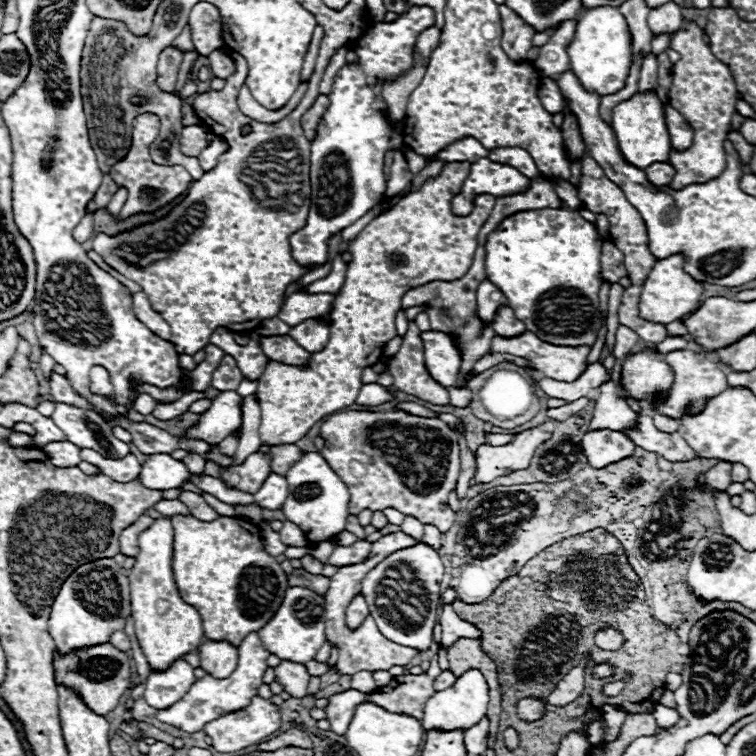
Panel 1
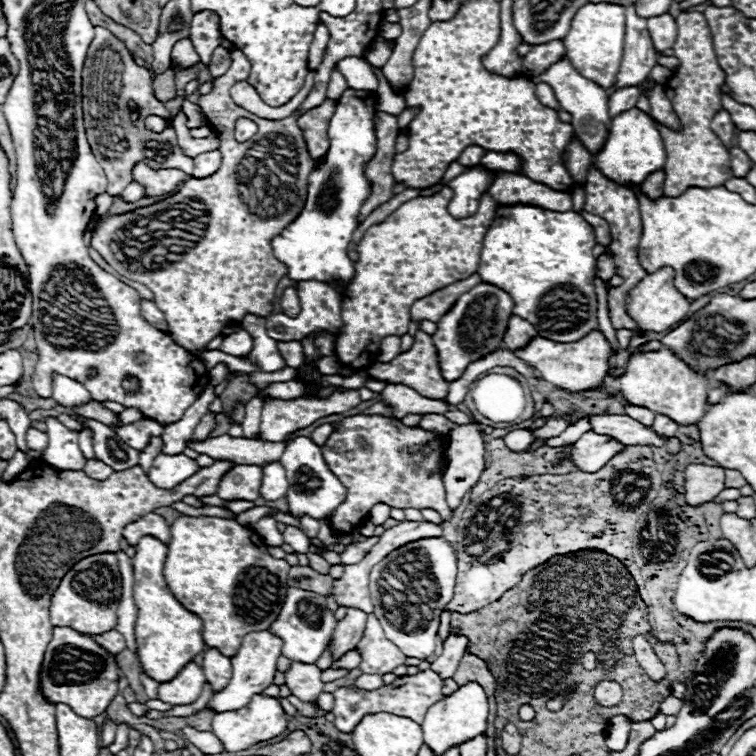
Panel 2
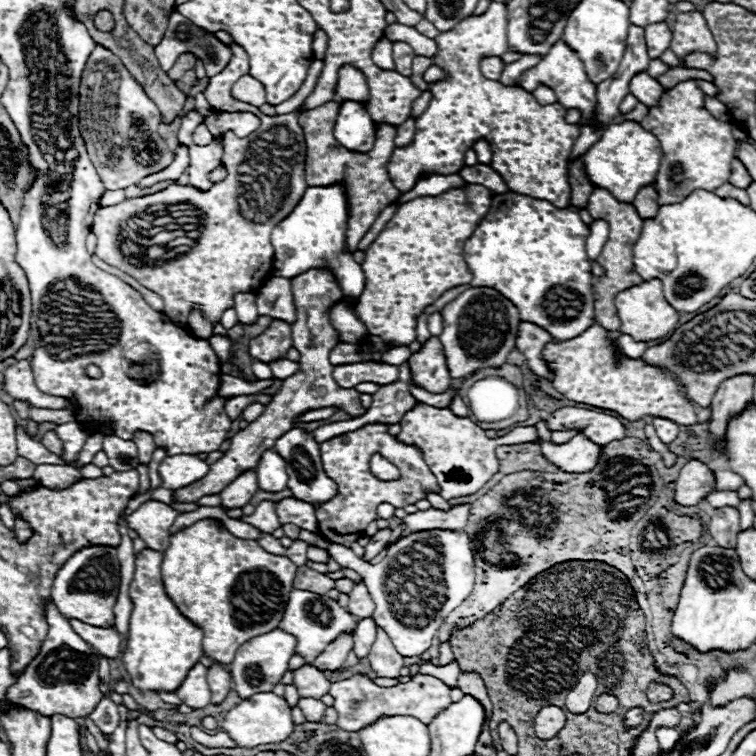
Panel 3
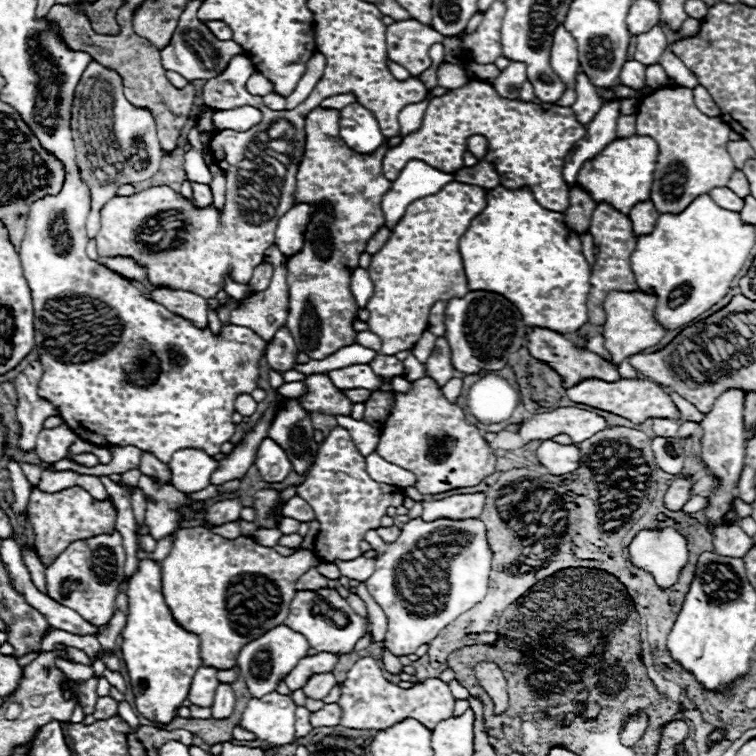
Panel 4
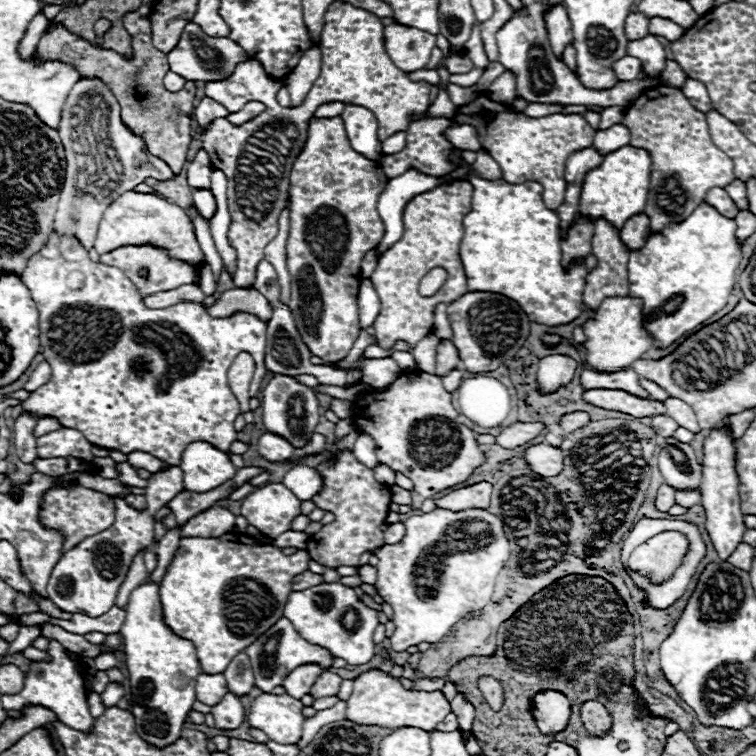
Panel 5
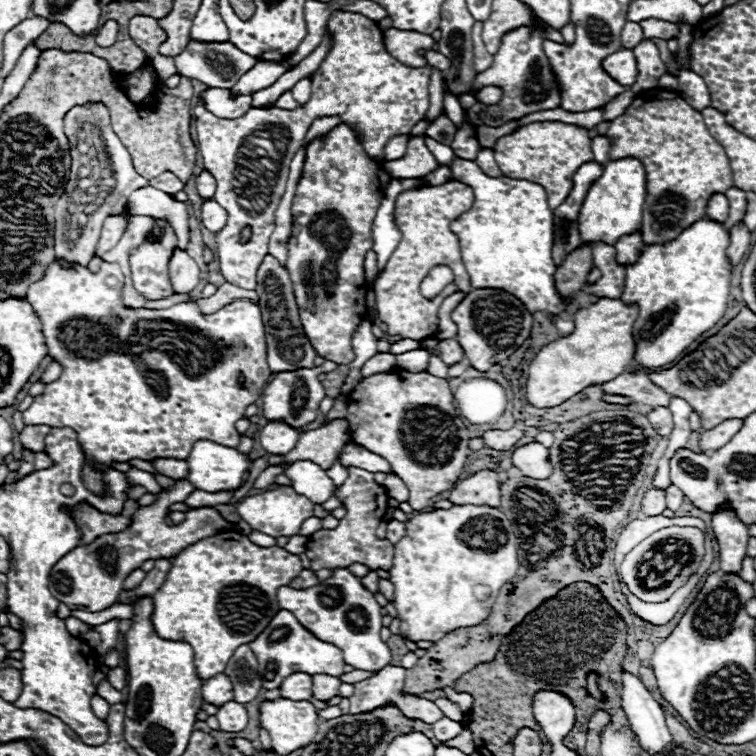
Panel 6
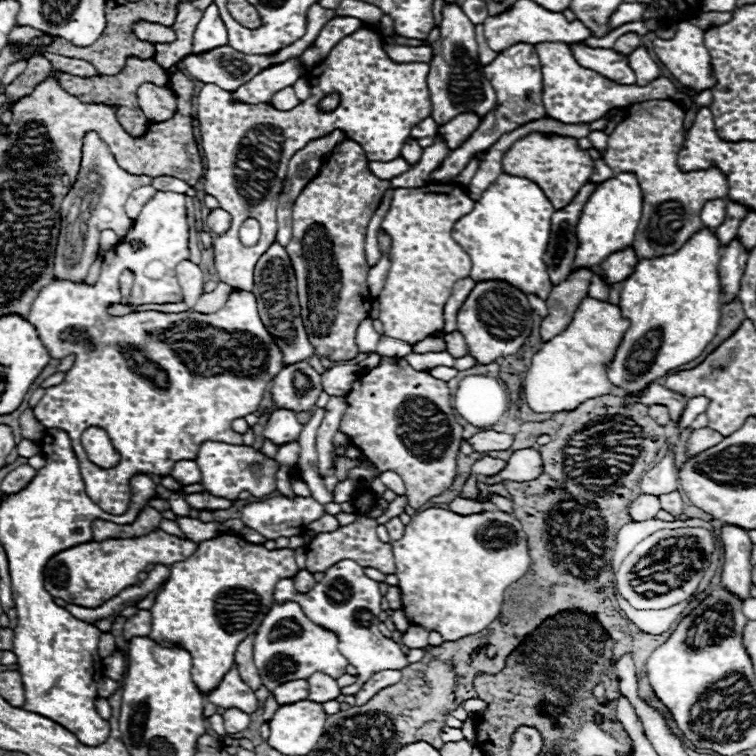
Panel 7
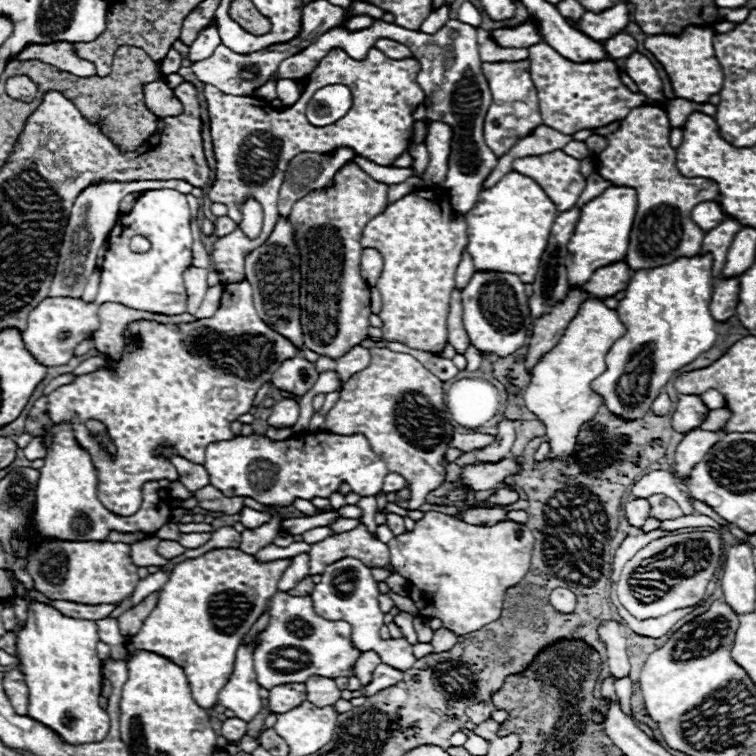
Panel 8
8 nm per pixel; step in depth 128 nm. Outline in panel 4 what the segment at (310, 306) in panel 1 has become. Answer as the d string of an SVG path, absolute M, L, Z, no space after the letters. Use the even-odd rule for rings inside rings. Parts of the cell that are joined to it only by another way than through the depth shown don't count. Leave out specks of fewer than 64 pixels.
M272 244L266 250L266 262L272 262L274 276L264 292L258 292L240 304L240 324L252 328L264 340L272 340L276 330L288 318L288 282L286 256Z

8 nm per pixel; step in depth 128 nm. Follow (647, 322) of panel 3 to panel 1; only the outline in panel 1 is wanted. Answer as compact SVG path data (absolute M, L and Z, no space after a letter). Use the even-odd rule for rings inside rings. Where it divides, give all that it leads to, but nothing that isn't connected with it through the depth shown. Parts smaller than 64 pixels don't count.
M680 254L658 260L654 264L654 268L650 270L650 274L642 286L642 294L640 294L640 302L638 302L638 312L644 320L656 322L656 324L670 324L690 312L694 312L700 306L700 294L702 294L704 284L696 282L688 274L684 274L682 266L684 266L684 260Z

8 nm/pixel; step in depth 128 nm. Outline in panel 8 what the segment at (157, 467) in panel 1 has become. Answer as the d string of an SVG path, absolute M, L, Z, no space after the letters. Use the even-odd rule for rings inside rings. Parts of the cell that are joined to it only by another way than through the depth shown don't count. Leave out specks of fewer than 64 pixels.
M328 430L302 432L286 440L250 434L214 442L206 448L204 468L208 470L210 484L224 496L250 496L276 508L288 508L296 498L330 498L344 482L360 496L376 496L388 474L386 462L370 448L366 436L344 436Z

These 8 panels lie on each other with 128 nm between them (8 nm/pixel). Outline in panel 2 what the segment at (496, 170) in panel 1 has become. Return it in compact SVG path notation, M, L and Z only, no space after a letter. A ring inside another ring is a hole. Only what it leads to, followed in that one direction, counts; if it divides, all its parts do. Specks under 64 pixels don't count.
M482 166L468 168L464 174L456 176L454 180L428 188L430 196L440 192L444 186L450 186L454 190L454 198L450 200L450 206L448 206L450 214L456 218L466 218L478 210L478 198L488 190L490 174Z

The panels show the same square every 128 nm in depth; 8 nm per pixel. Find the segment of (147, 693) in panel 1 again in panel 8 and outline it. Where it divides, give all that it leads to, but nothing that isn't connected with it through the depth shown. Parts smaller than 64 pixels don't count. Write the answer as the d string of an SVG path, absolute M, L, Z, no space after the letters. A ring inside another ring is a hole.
M256 642L242 644L238 648L234 672L228 684L218 694L218 702L246 722L250 722L260 712L262 706L262 700L258 696L260 686L256 682L256 672L254 672L254 650Z

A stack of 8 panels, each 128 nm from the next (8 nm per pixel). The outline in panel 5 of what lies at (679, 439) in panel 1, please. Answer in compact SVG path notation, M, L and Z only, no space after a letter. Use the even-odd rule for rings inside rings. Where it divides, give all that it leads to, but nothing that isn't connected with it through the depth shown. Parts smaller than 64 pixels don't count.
M576 412L576 414L564 416L564 420L562 420L560 426L562 426L566 432L572 432L572 430L576 430L576 428L588 424L588 422L590 422L590 418L586 416L586 412ZM516 422L508 428L504 428L504 432L500 432L496 436L496 444L502 448L516 448L528 440L532 440L534 436L538 436L542 432L542 424L528 424L528 422Z

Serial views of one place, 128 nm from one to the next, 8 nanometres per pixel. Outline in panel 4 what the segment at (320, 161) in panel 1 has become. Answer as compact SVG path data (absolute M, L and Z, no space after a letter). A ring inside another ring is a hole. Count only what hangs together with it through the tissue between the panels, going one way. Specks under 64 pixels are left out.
M358 102L340 110L340 138L354 152L376 152L386 142L374 114ZM310 204L294 206L278 222L278 228L276 228L276 244L278 244L278 248L286 256L292 256L294 252L298 252L302 248L304 228L306 228L306 222L308 222L308 216L310 216L312 210L314 208ZM356 268L356 270L352 272L350 290L352 290L352 294L354 294L354 300L356 300L358 308L366 308L368 300L370 300L372 294L374 294L374 284L372 284L372 280L370 280L370 276L368 276L368 270Z

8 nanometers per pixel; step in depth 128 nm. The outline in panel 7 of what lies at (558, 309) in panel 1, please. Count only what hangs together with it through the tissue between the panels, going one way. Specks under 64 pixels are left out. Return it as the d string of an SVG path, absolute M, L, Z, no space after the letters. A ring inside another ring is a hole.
M426 118L422 120L422 124L416 124L410 134L420 144L420 148L426 148L434 144L434 132L436 132L436 122L432 118ZM502 174L474 204L474 210L462 216L454 226L456 242L464 246L472 260L470 276L476 282L506 280L522 292L534 292L546 300L550 294L550 280L542 256L550 238L552 214L554 206L538 184L528 178Z

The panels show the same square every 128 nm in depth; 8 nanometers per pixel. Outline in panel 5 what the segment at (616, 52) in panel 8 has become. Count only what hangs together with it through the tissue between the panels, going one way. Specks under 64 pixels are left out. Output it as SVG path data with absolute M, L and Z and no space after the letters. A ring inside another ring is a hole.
M632 12L628 18L626 18L626 24L624 24L624 32L626 32L626 38L628 40L640 40L648 34L648 24L650 20L640 14L640 12Z

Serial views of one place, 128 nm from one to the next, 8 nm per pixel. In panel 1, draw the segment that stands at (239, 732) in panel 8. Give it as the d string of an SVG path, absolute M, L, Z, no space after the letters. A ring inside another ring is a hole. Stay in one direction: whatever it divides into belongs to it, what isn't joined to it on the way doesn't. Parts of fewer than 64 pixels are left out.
M204 640L204 644L198 648L198 656L200 656L200 668L204 668L206 674L214 678L226 678L236 668L238 648L234 648L228 642Z

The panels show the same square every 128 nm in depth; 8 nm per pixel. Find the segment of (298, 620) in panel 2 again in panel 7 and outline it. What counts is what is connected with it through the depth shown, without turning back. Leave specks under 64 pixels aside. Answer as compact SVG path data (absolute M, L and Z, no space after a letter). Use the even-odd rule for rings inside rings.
M340 560L324 572L322 582L318 582L308 594L300 594L294 588L293 578L285 578L276 584L276 602L294 600L302 606L304 614L330 630L336 630L340 636L340 652L348 658L352 666L358 668L358 681L350 686L341 688L344 695L355 695L362 685L370 679L374 672L380 670L402 670L408 666L406 654L400 644L392 638L386 638L378 629L378 615L382 612L382 594L378 590L378 582L370 580L364 574L364 568L354 560Z

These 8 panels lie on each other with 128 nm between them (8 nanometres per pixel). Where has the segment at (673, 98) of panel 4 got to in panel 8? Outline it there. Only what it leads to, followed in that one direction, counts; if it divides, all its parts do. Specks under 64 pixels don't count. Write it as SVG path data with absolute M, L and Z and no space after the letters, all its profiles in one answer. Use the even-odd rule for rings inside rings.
M658 106L634 108L620 128L606 136L608 146L596 156L598 174L614 186L636 190L638 208L630 230L626 264L630 270L666 266L682 256L696 256L702 246L702 232L690 218L690 210L706 200L716 200L718 186L708 178L686 178L674 166L676 150L670 148L670 120Z

